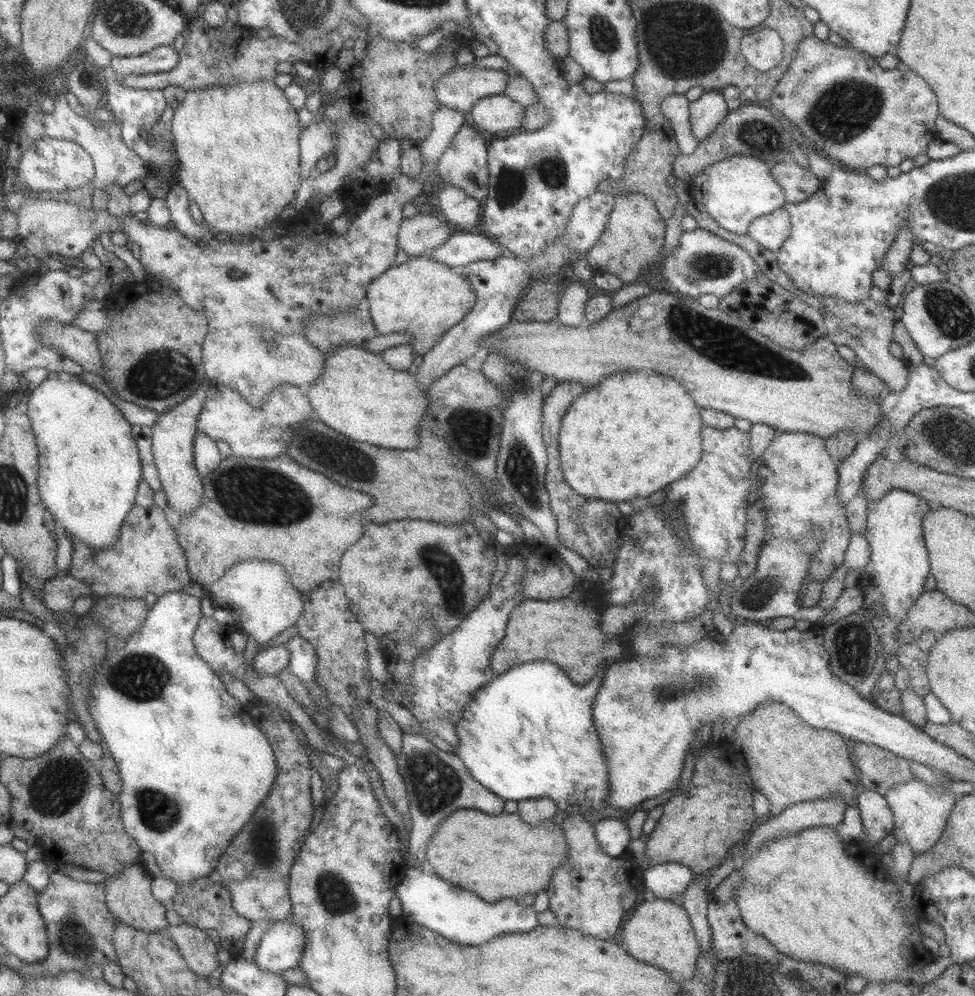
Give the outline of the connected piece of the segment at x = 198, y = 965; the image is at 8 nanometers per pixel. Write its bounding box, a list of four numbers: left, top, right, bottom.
[167,923,220,978]

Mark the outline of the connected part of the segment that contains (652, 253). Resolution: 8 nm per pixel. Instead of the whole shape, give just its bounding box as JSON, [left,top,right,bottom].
[586,193,666,285]

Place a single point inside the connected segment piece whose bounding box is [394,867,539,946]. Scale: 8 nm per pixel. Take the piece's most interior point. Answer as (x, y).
(459, 916)

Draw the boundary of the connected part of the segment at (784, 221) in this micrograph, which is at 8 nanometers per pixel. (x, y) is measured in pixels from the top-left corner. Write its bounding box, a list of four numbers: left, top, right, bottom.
[746,207,790,252]

